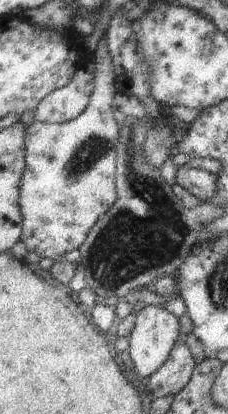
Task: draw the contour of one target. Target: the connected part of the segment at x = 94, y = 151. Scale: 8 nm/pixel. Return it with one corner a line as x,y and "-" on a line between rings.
102,38
93,59
95,85
91,102
81,115
62,124
35,122
27,127
27,169
20,198
23,213
21,241
40,258
63,260
66,252
79,250
98,220
117,200
117,149
121,121
115,108
117,79
108,38

